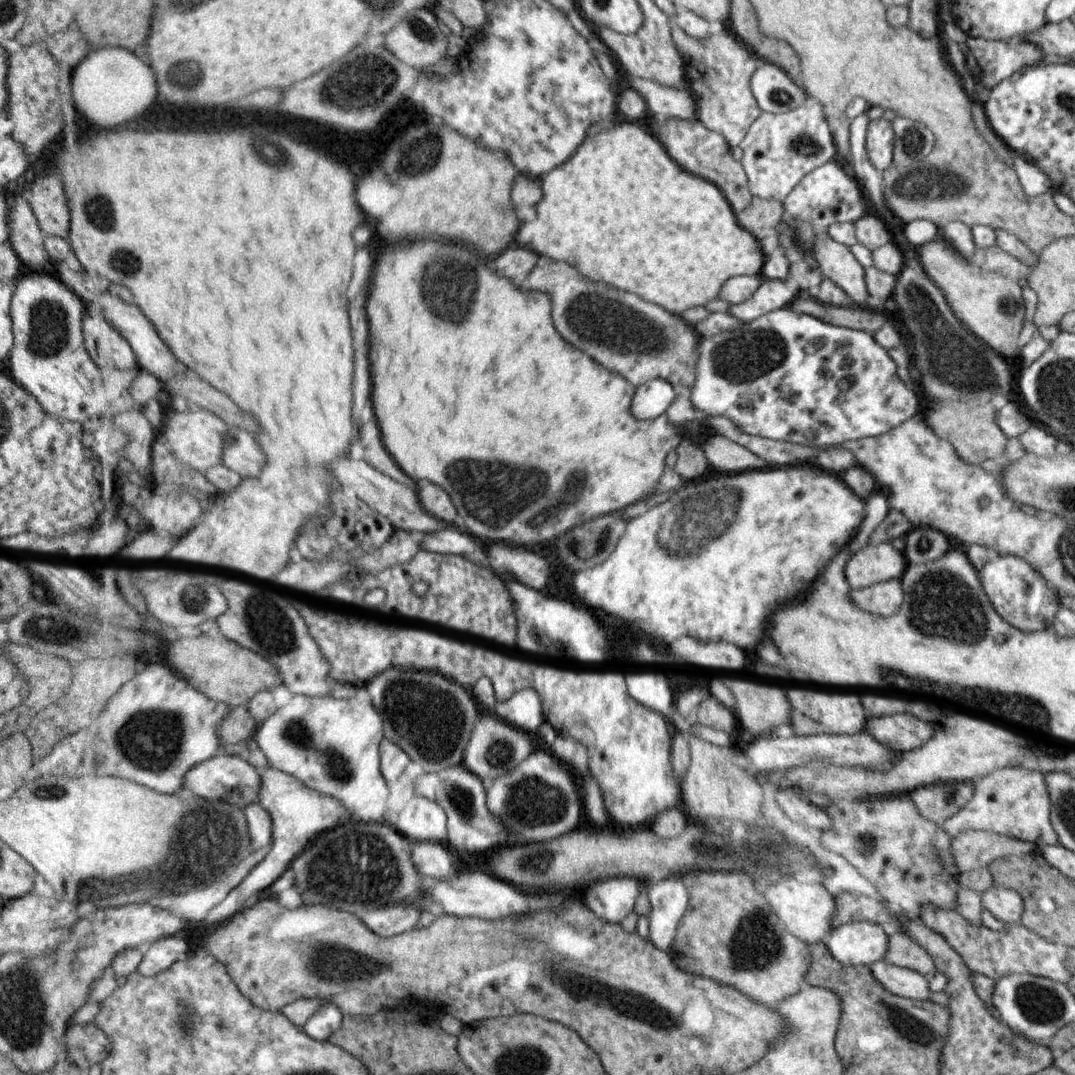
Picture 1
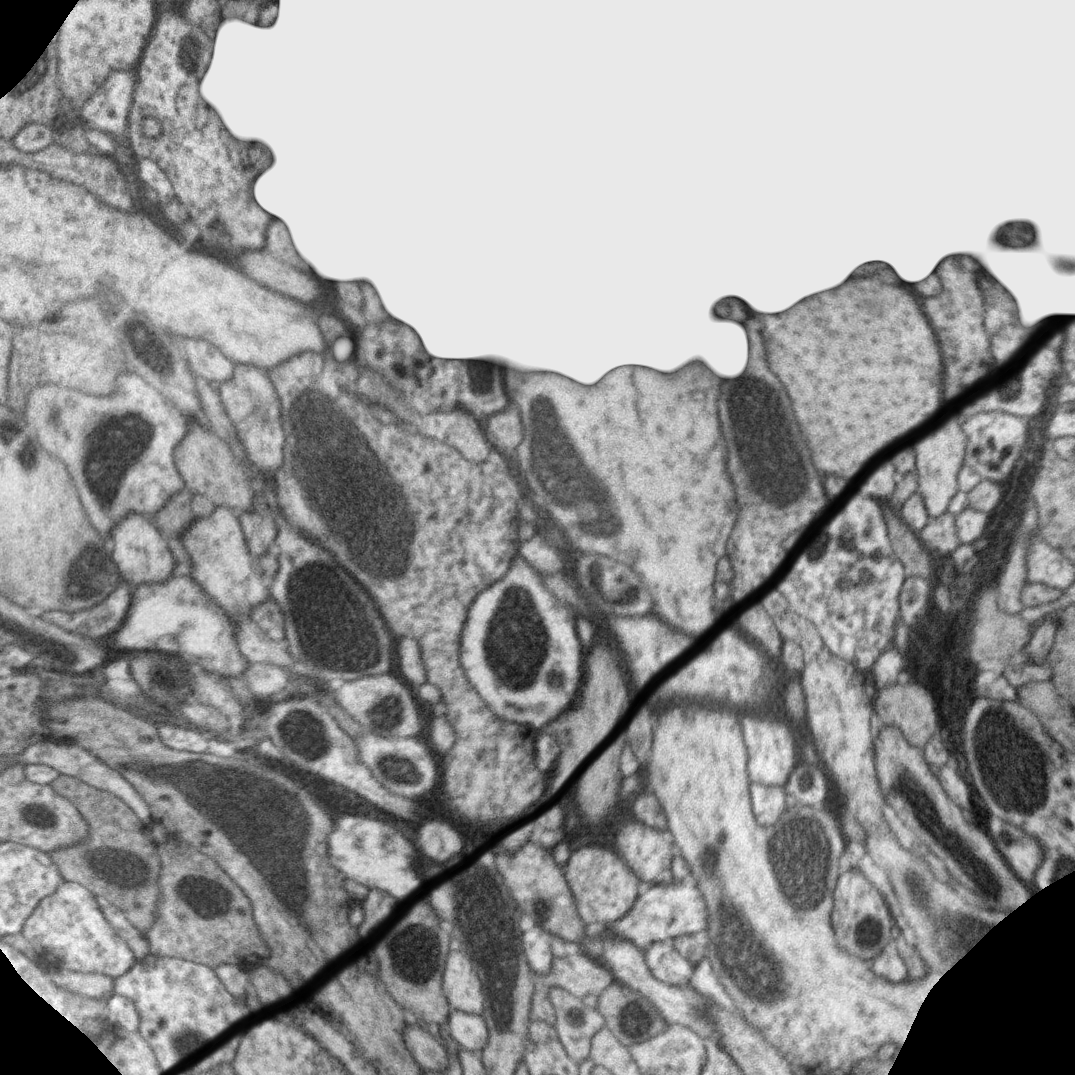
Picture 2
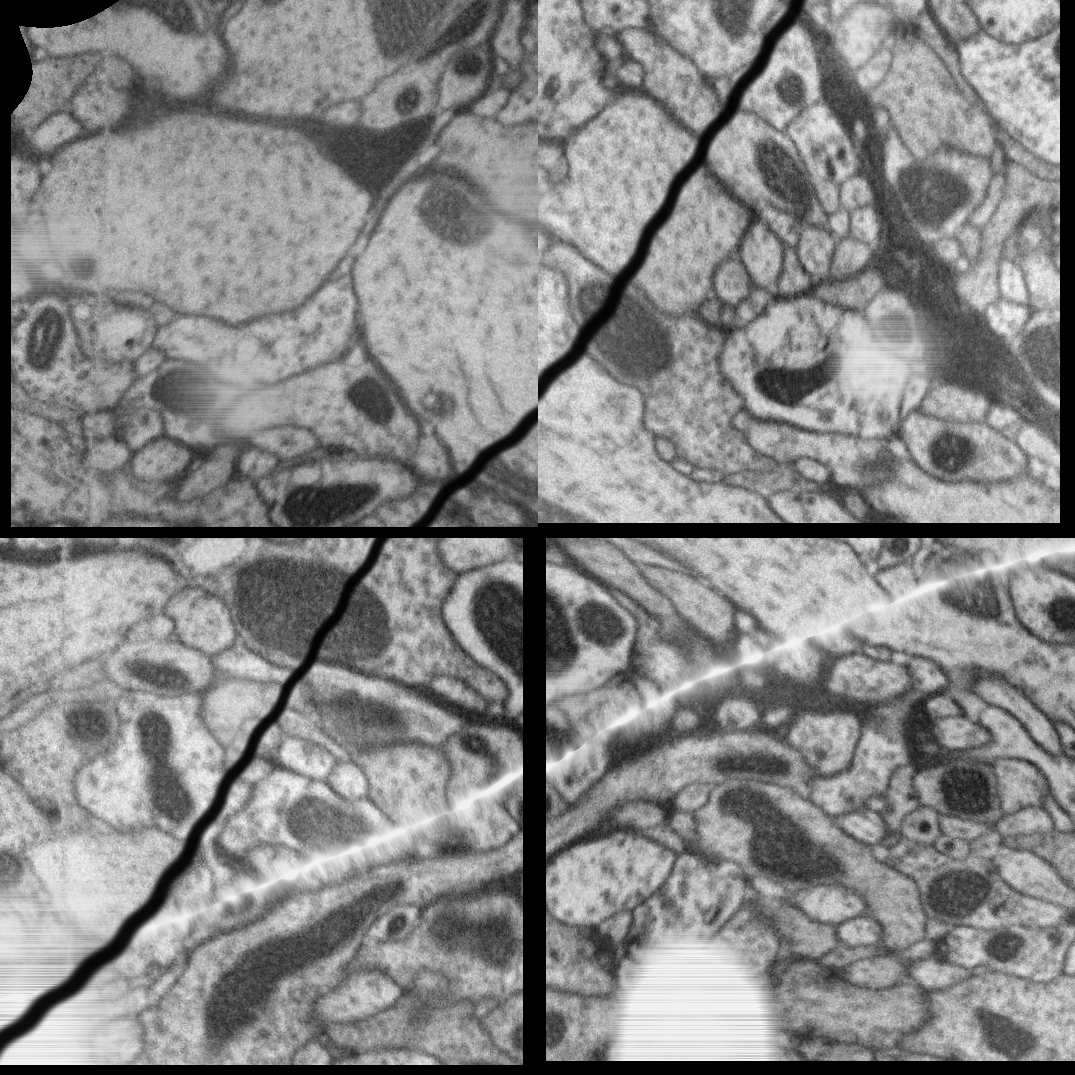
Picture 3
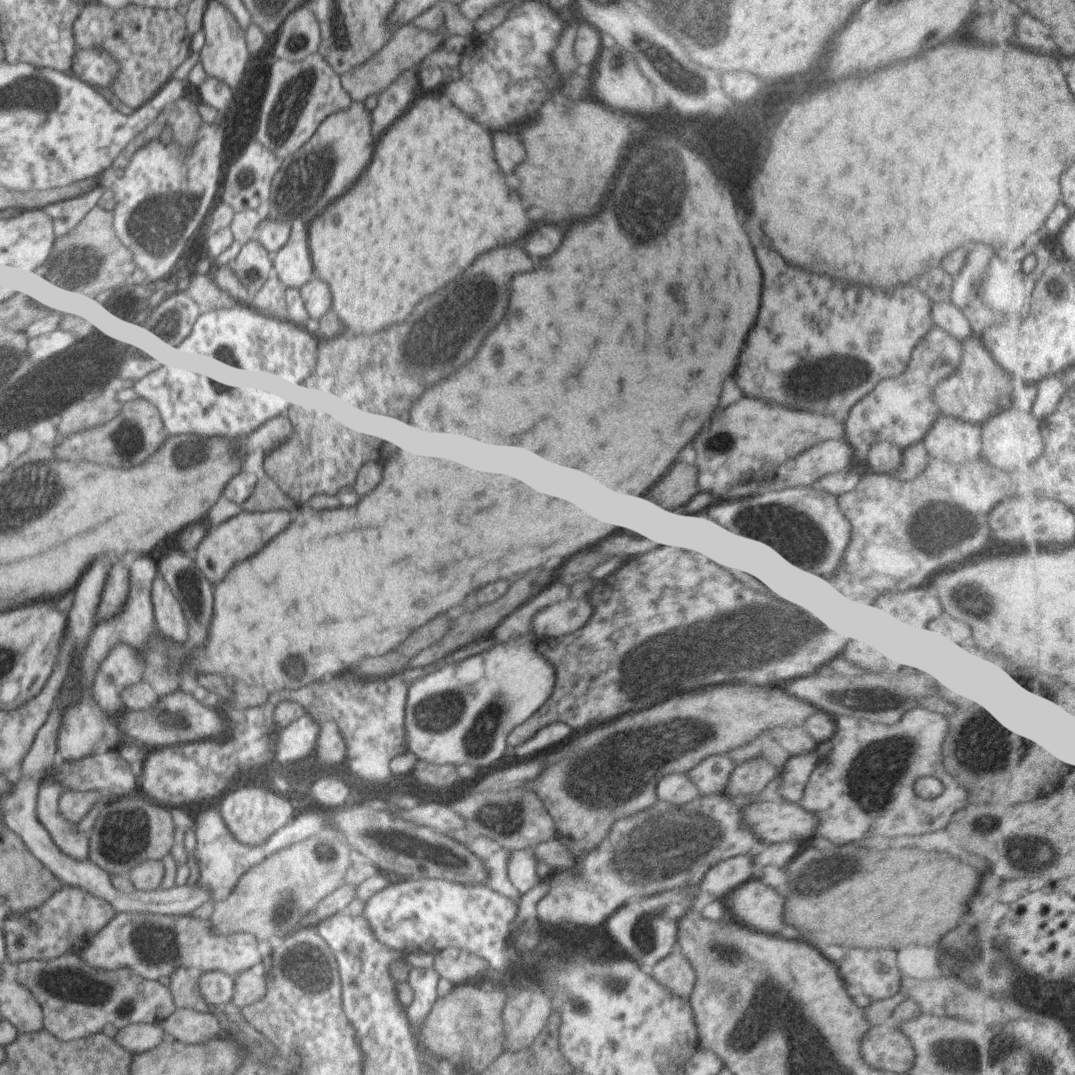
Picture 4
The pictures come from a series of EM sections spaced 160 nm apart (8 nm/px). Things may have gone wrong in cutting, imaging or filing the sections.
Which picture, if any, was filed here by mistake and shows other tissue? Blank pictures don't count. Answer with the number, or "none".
none

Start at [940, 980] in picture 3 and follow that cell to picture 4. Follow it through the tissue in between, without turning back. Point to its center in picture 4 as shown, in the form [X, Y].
[140, 1038]

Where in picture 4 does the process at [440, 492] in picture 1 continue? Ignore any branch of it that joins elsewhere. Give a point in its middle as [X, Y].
[674, 489]

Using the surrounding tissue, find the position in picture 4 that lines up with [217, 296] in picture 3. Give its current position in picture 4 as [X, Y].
[891, 271]

